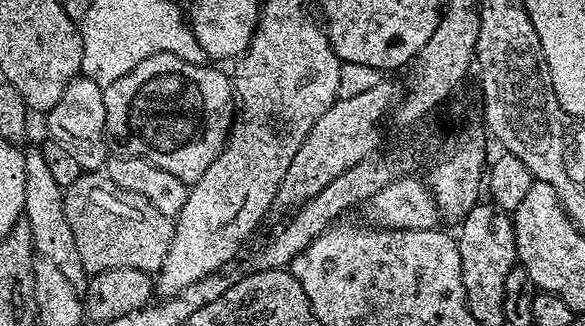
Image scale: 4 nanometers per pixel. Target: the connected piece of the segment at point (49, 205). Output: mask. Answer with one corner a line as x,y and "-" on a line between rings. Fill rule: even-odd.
27,150
26,172
24,173
24,222
32,229
34,250
41,258
52,261
73,287
85,288
88,273
80,261
80,253
76,249
76,237
72,237
72,225
68,225
68,217
64,217
64,189
56,185
52,172
44,161
41,150

